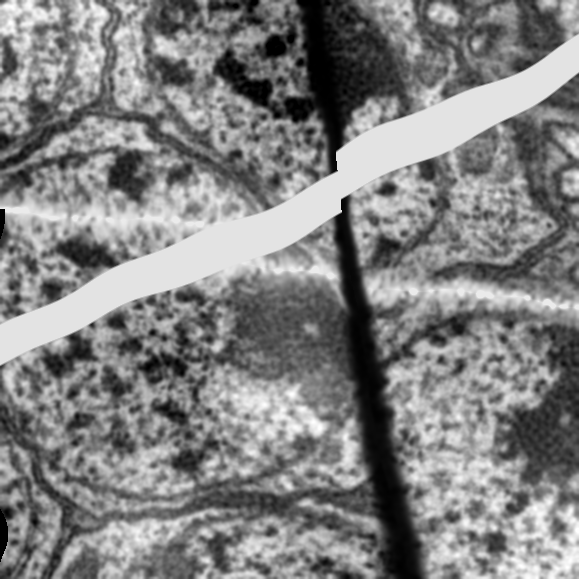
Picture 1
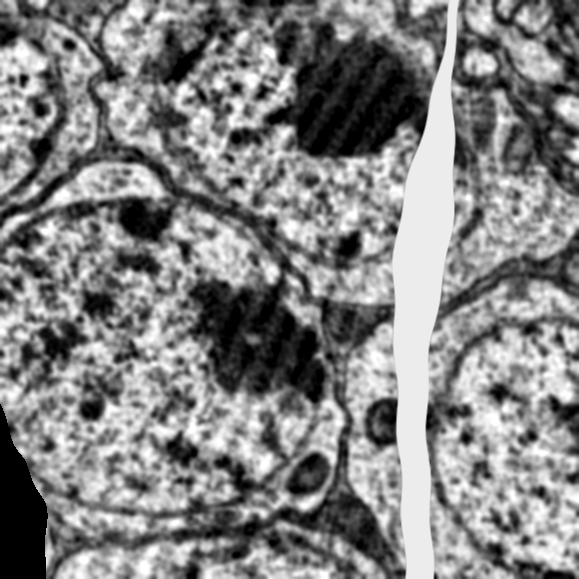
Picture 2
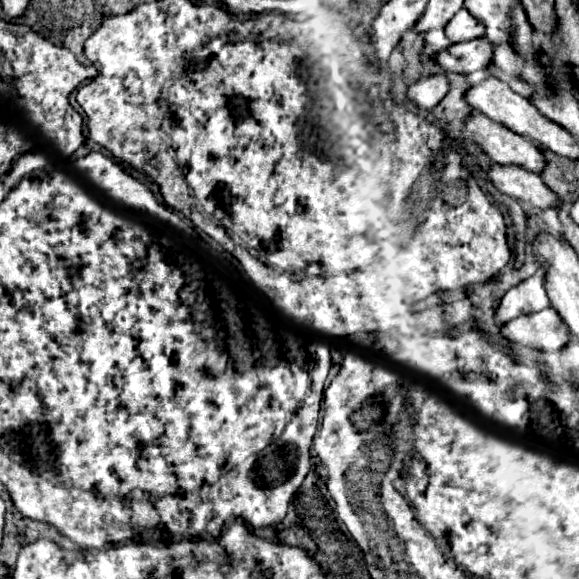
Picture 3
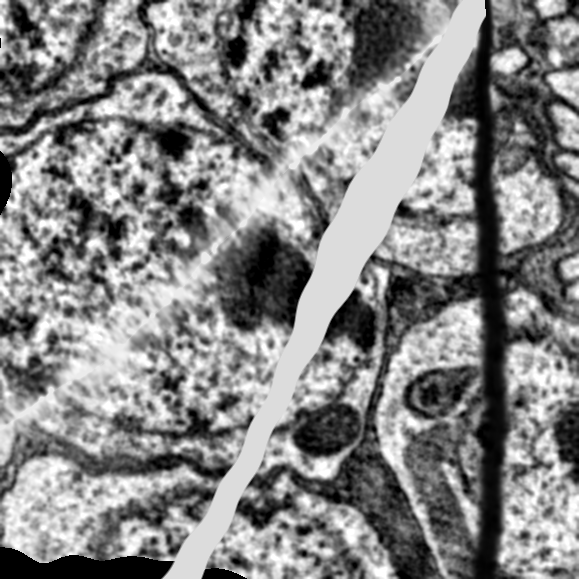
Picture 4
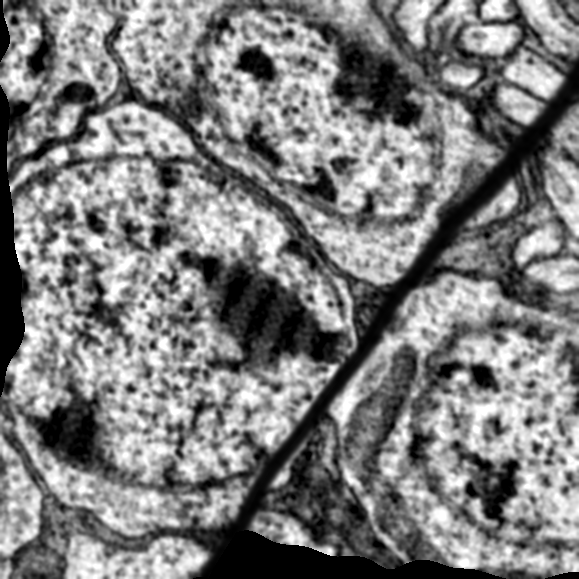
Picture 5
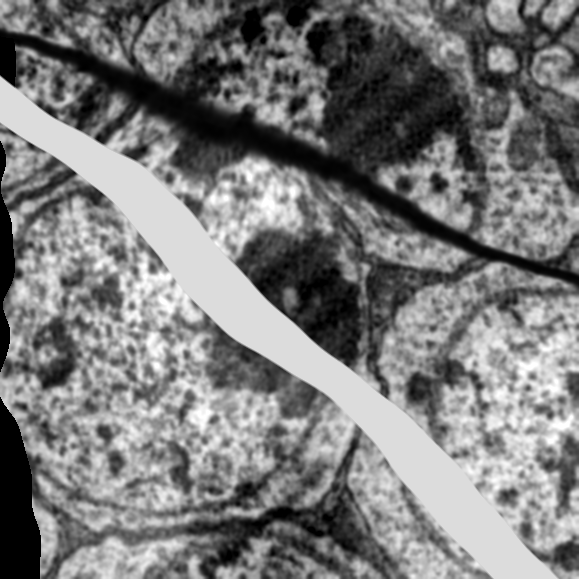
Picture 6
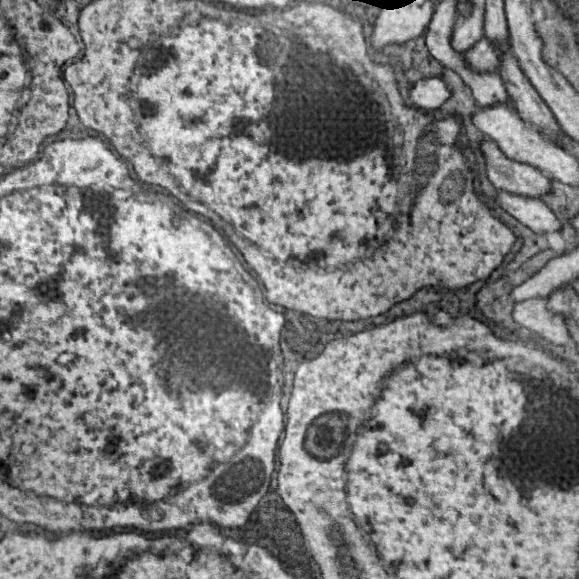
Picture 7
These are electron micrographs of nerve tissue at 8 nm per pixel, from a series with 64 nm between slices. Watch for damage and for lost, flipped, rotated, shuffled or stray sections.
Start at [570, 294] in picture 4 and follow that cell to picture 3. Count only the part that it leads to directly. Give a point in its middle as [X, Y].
[544, 330]

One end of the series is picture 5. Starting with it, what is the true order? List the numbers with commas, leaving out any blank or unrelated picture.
5, 3, 4, 7, 2, 6, 1

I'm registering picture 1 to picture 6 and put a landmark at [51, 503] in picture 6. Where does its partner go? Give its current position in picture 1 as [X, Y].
[56, 494]

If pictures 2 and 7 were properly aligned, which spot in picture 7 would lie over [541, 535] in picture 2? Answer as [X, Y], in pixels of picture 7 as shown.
[441, 560]

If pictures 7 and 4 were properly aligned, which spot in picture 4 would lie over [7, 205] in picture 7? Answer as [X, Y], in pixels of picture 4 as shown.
[70, 137]

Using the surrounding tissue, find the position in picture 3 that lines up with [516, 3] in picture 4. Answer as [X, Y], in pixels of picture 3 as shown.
[441, 28]

